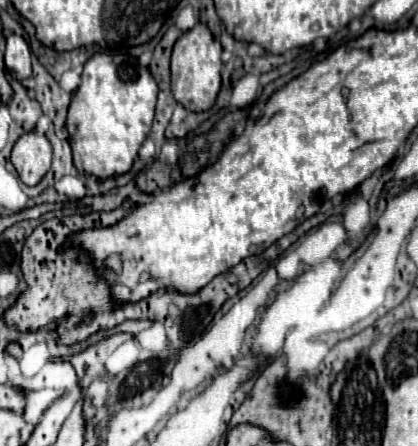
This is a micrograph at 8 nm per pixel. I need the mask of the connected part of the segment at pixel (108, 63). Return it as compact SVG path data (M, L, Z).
M93 54L85 62L79 88L73 92L69 116L67 116L67 124L65 124L67 132L69 132L69 142L73 148L75 168L85 174L93 174L97 178L111 178L111 176L121 176L121 174L129 172L143 140L147 138L147 134L151 130L155 102L157 102L157 82L153 80L149 68L141 66L135 56Z

